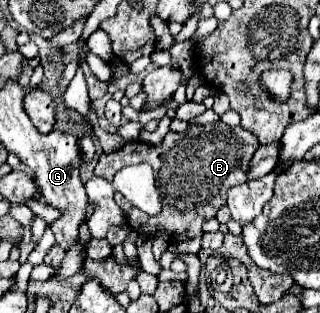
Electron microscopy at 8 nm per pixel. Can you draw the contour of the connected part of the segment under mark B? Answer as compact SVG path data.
M223 122L205 124L205 126L191 124L183 134L169 132L159 146L149 146L143 142L127 142L111 154L101 154L95 166L95 174L111 182L115 172L121 170L123 166L149 162L155 170L161 204L163 204L159 216L129 212L125 210L127 206L123 204L121 208L135 232L147 234L151 238L161 236L171 244L179 244L201 236L201 226L207 220L215 218L217 210L225 204L227 190L247 180L245 172L249 168L249 160L257 150L257 146L259 140L255 140L255 136L241 126L231 128Z

